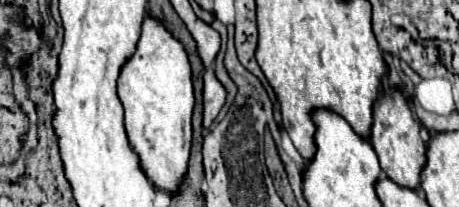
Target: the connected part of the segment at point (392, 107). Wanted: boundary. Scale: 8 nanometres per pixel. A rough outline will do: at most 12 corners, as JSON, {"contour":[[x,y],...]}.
{"contour":[[400,90],[374,104],[370,144],[384,174],[420,190],[426,146]]}

